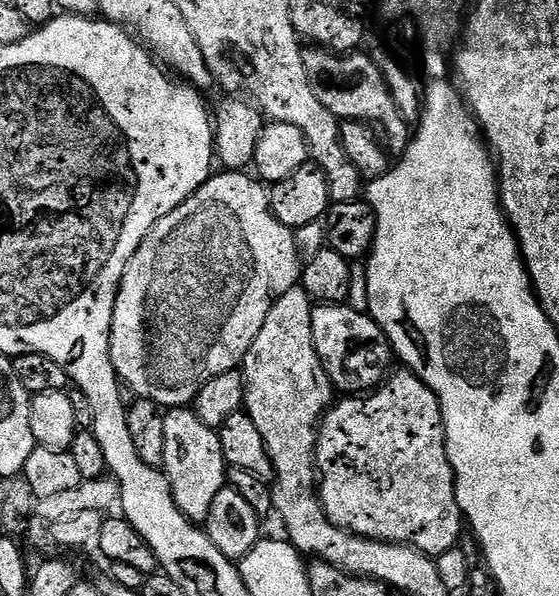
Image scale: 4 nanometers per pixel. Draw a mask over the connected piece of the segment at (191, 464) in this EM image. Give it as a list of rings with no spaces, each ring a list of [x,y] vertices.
[[[191,406],[167,408],[162,426],[166,436],[166,457],[162,470],[170,481],[174,501],[191,523],[203,524],[214,497],[218,497],[226,485],[226,464],[217,428],[202,425]]]

